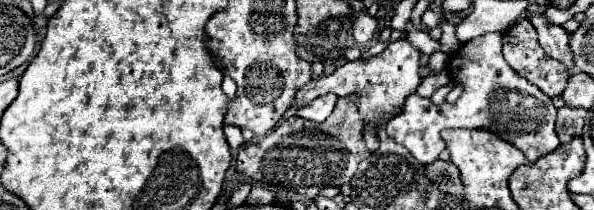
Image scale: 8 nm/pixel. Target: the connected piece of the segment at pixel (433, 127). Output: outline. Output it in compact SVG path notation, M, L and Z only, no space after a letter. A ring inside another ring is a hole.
M486 33L464 43L448 57L448 73L462 85L464 93L456 103L434 105L430 99L422 99L416 93L406 99L406 107L400 115L388 121L388 135L404 145L422 165L430 165L444 151L440 137L442 129L486 129L518 147L524 157L534 163L546 153L554 151L560 141L554 131L556 107L552 99L544 95L528 79L520 77L502 57L502 35Z

